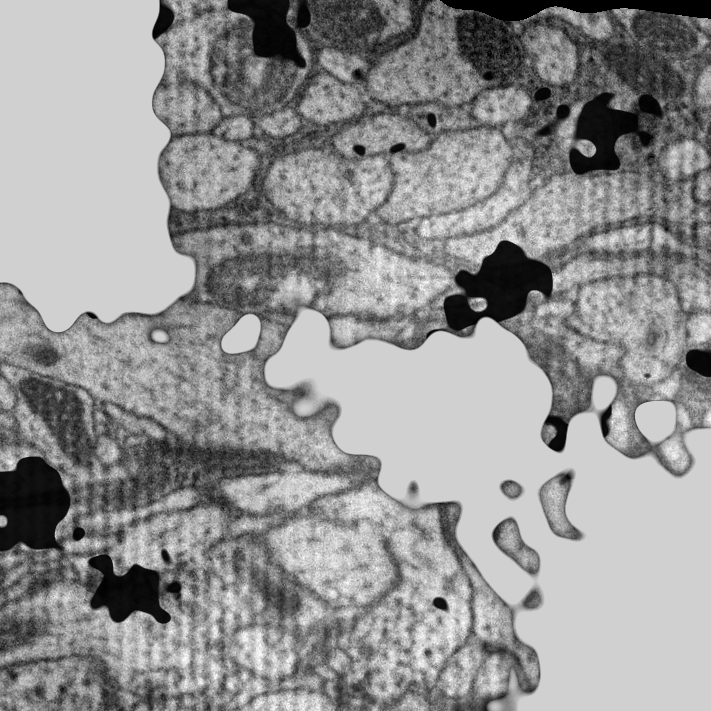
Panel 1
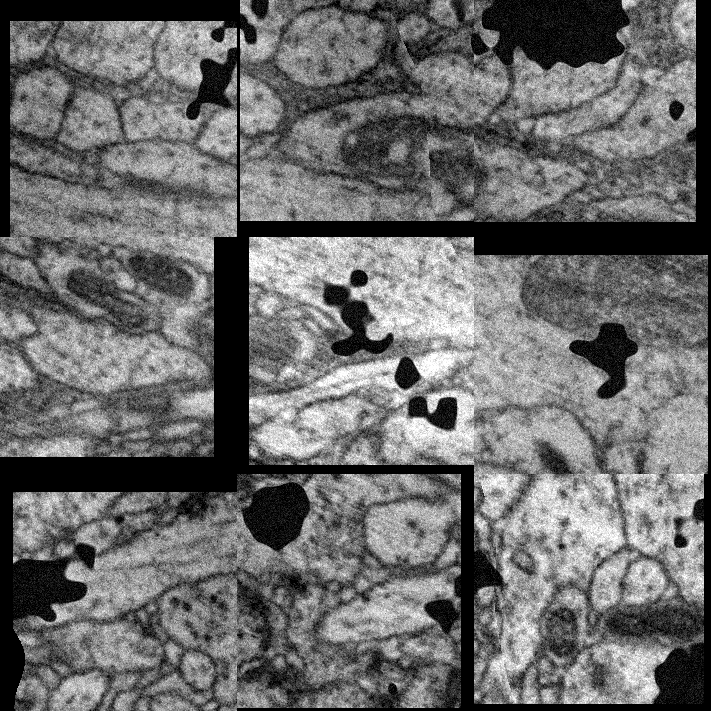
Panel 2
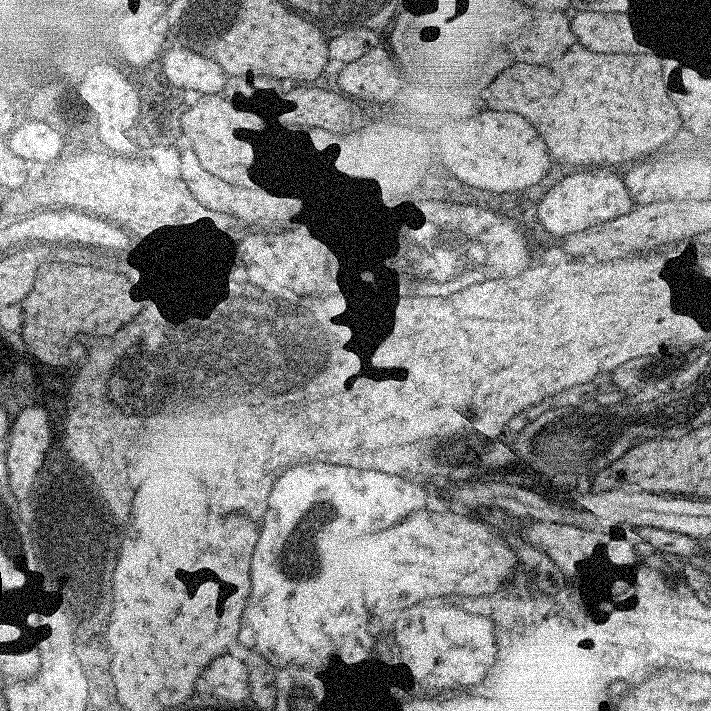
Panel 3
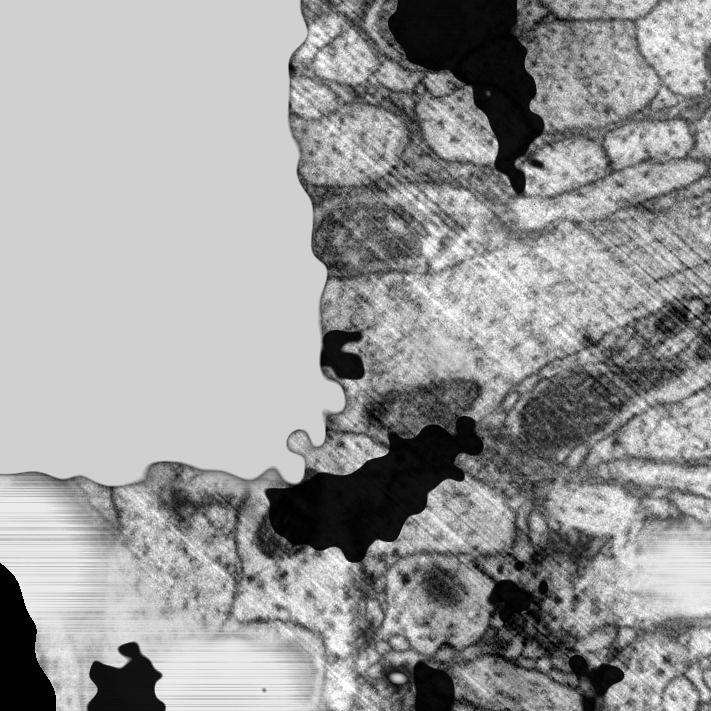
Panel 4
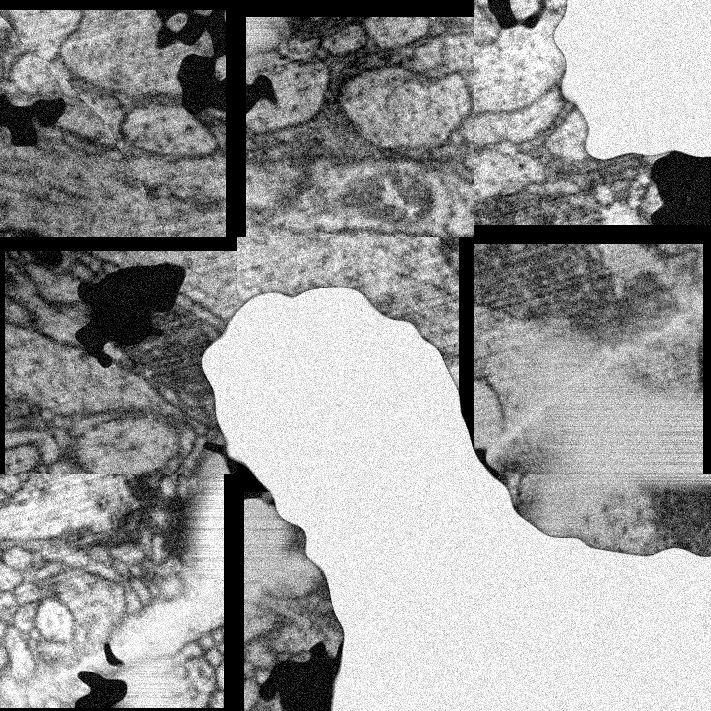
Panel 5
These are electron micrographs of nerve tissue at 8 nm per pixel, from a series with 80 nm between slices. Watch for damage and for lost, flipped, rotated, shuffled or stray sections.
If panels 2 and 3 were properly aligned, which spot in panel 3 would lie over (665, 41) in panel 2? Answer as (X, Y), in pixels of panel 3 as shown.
(150, 122)

